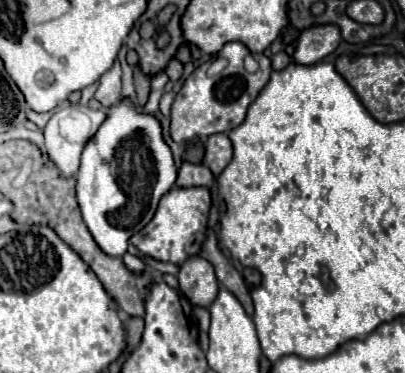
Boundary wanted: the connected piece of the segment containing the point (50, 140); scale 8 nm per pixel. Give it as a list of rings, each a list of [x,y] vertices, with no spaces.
[[[81,104],[63,106],[51,116],[51,120],[45,126],[45,152],[51,158],[51,162],[59,168],[61,176],[73,178],[77,174],[81,150],[87,144],[87,140],[97,132],[97,128],[103,124],[103,120],[105,120],[103,110],[91,110]]]

